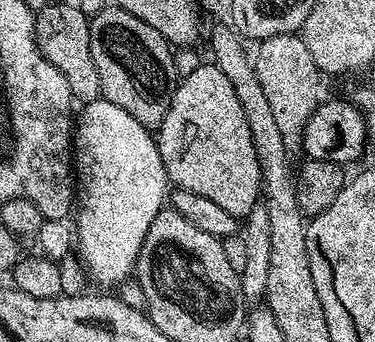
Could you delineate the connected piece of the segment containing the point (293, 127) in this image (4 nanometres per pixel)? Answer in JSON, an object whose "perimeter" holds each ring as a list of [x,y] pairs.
{"perimeter":[[[300,35],[272,36],[260,41],[258,48],[257,56],[255,52],[253,58],[256,77],[259,78],[263,94],[274,112],[274,121],[278,123],[285,148],[290,154],[295,154],[302,149],[307,122],[321,102],[321,73]]]}

